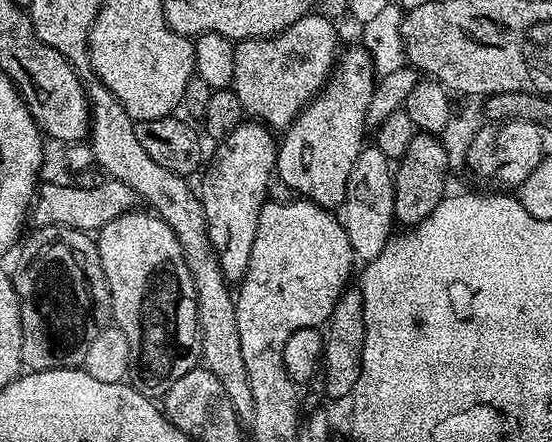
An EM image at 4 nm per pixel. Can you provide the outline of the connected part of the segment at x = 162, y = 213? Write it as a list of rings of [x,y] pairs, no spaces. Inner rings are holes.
[[[93,82],[88,85],[87,91],[89,93],[87,142],[93,147],[96,167],[100,168],[108,179],[127,182],[127,186],[131,186],[131,190],[142,201],[146,200],[150,204],[146,205],[160,216],[163,222],[167,222],[167,226],[171,226],[175,238],[179,238],[183,258],[187,262],[187,268],[191,270],[193,285],[197,290],[197,322],[201,329],[201,360],[204,367],[209,368],[211,374],[215,374],[215,378],[219,378],[223,390],[227,393],[227,398],[231,398],[231,406],[235,406],[237,417],[243,422],[252,421],[255,414],[255,397],[251,395],[251,385],[247,383],[247,366],[243,363],[243,350],[239,350],[239,318],[235,318],[237,301],[231,291],[230,281],[226,280],[223,270],[219,266],[219,258],[211,246],[209,227],[203,214],[200,195],[194,189],[193,192],[189,189],[190,181],[186,177],[167,170],[167,166],[159,166],[159,162],[152,160],[147,154],[147,150],[143,150],[139,138],[135,138],[135,121],[129,117],[127,110],[123,110],[119,98],[115,98],[115,94],[111,94],[111,90],[107,90],[107,86],[103,86],[100,82]]]

